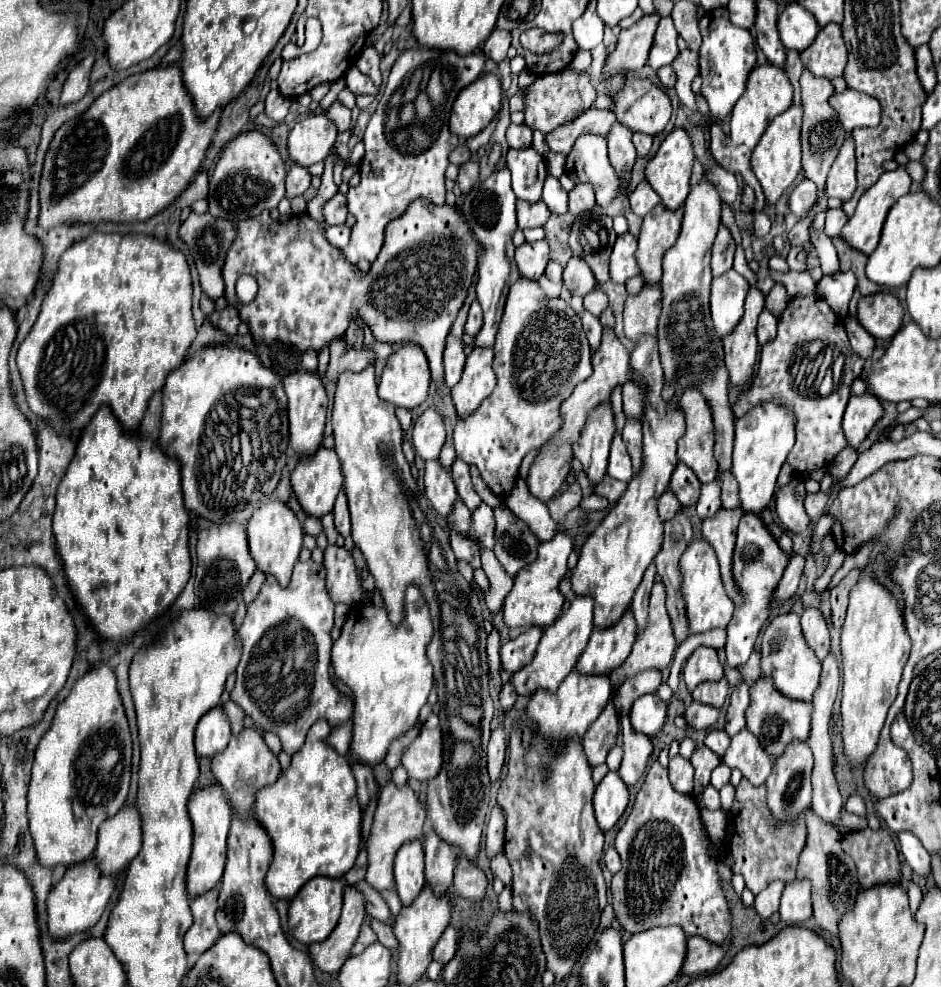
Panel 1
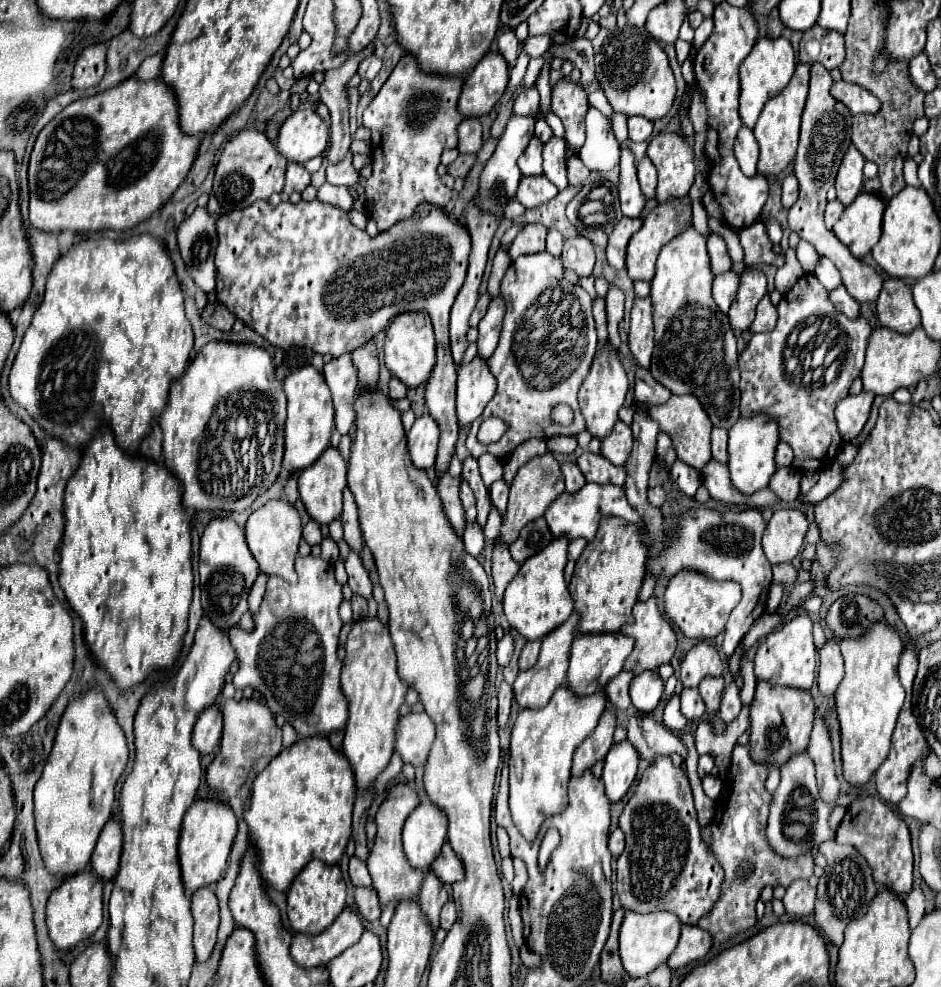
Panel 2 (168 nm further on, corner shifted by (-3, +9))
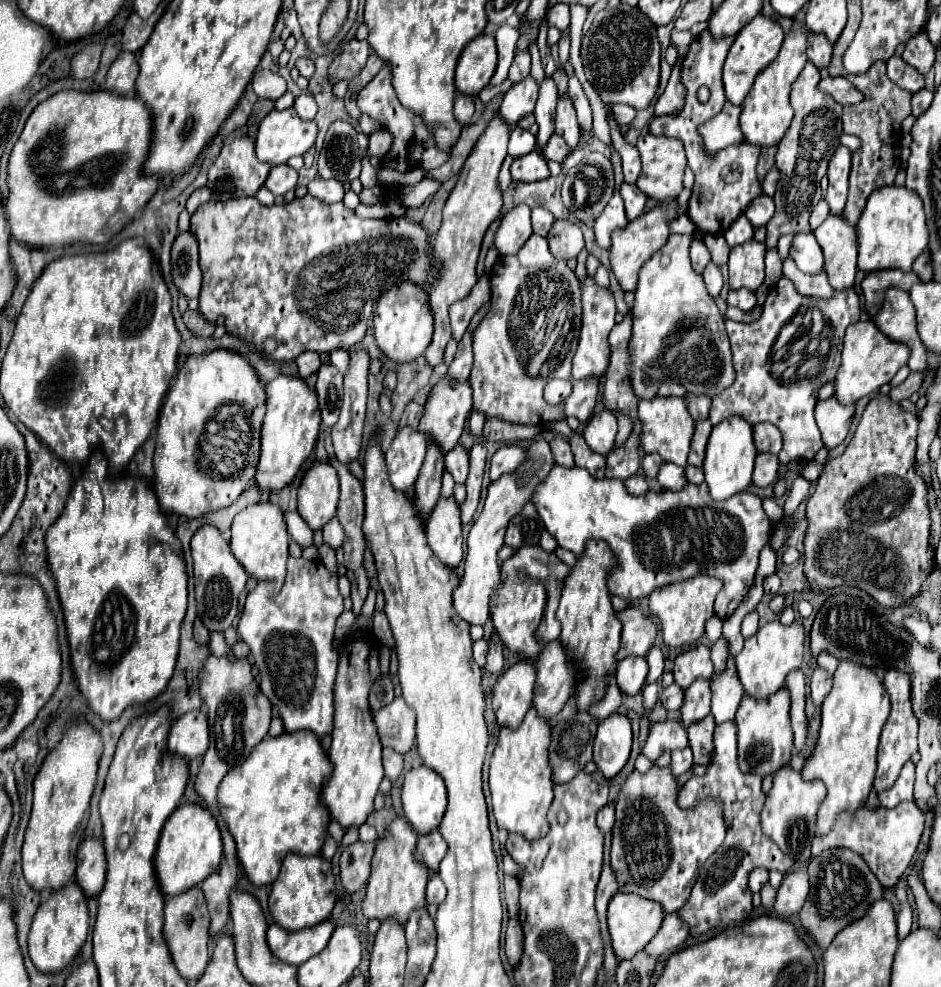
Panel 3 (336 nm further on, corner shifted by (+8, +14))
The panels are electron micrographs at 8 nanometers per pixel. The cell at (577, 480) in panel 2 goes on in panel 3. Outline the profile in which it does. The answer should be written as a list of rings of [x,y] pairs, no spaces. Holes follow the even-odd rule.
[[[554,438],[550,442],[550,448],[552,448],[552,456],[556,460],[558,466],[574,466],[574,458],[572,458],[572,450],[570,450],[570,444],[564,440],[564,438]]]

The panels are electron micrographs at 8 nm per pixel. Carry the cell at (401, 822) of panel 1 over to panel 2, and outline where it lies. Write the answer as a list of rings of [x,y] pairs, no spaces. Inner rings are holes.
[[[395,785],[393,789],[389,789],[387,799],[383,801],[383,805],[377,811],[377,837],[375,837],[375,845],[369,851],[369,859],[367,859],[367,867],[373,879],[373,887],[379,893],[379,903],[381,909],[393,901],[401,903],[407,899],[417,899],[417,891],[421,889],[425,871],[417,871],[415,867],[409,865],[409,861],[405,859],[403,853],[403,843],[401,843],[401,831],[403,831],[403,823],[409,817],[409,813],[419,805],[419,795],[411,785]]]

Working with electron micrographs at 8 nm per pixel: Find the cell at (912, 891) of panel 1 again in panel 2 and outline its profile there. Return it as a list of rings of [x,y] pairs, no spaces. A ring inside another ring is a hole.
[[[915,887],[909,893],[909,897],[905,899],[905,907],[907,907],[907,913],[909,913],[909,927],[915,929],[919,919],[925,915],[925,897],[923,897],[923,891],[919,887]]]

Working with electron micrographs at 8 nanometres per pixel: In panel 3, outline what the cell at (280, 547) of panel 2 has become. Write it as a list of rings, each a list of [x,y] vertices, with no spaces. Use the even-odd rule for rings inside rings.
[[[266,500],[266,502],[256,502],[238,512],[232,522],[230,546],[238,562],[246,568],[250,576],[258,580],[274,580],[278,586],[282,586],[286,576],[286,558],[288,558],[288,532],[286,532],[284,512],[280,510],[278,504]]]

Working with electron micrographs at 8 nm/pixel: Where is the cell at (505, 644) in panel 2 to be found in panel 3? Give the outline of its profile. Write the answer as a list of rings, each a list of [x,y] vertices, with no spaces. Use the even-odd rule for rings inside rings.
[[[484,638],[474,642],[474,662],[476,662],[480,668],[484,668],[484,664],[486,664],[488,648],[490,648],[490,642],[488,642],[488,640],[484,640]]]

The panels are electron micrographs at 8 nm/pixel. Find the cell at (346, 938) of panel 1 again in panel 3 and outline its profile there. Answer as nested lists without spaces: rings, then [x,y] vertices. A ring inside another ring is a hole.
[[[328,918],[322,924],[304,930],[286,930],[272,924],[266,934],[268,946],[272,954],[278,956],[282,962],[300,966],[302,962],[306,962],[314,954],[320,954],[326,948],[336,926],[338,924],[334,918]]]

